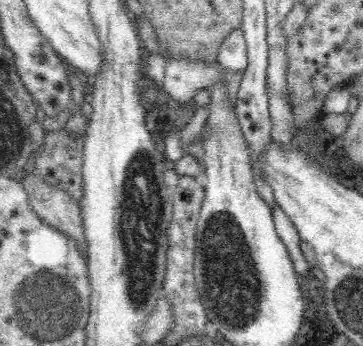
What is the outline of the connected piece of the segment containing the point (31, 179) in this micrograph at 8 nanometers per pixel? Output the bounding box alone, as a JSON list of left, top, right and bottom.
[20,172,87,262]

